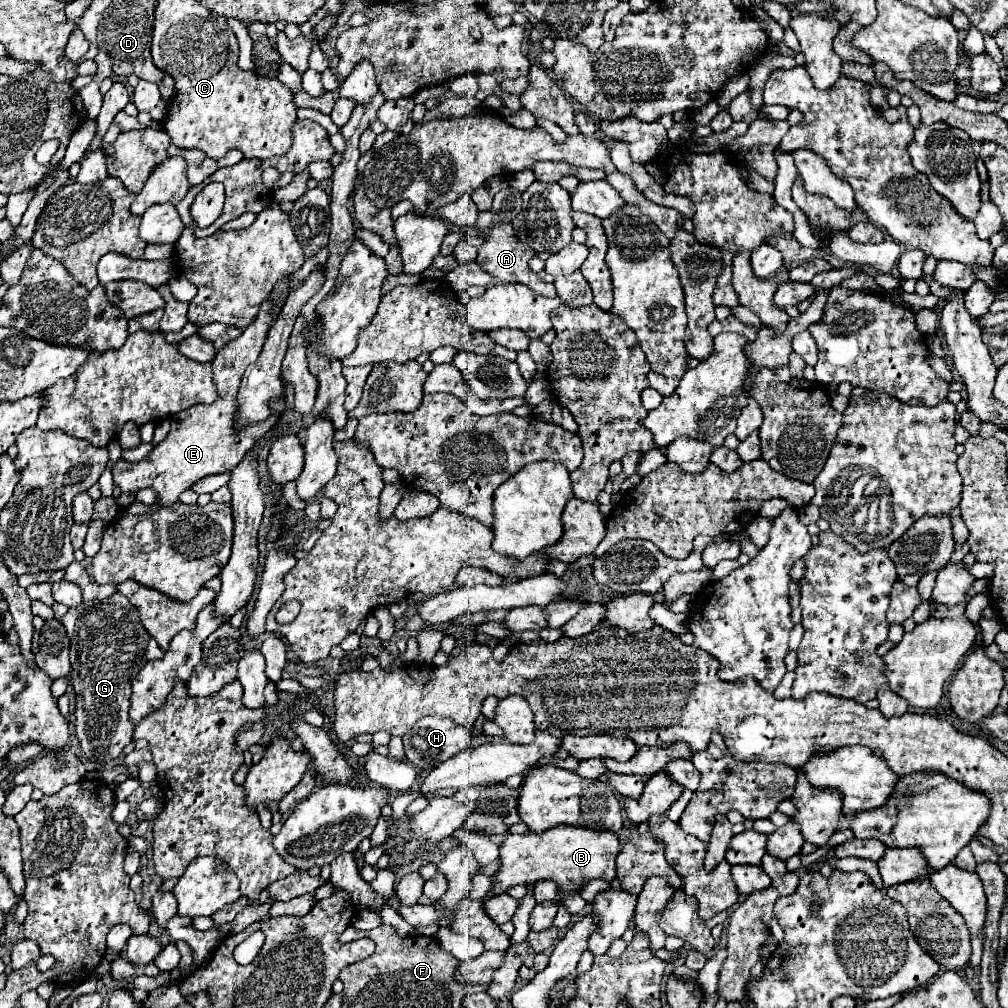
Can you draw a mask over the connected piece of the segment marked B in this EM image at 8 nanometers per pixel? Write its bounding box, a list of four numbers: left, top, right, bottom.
[491,826,619,894]

